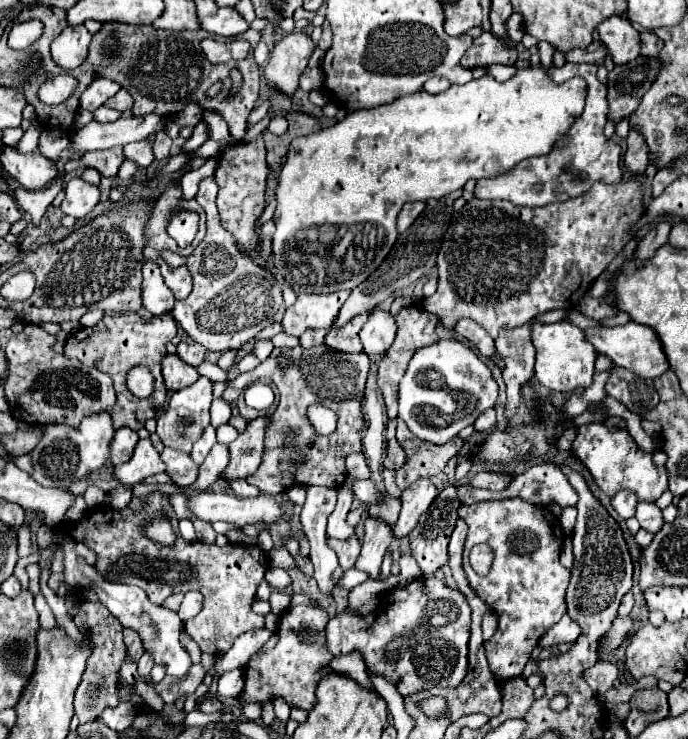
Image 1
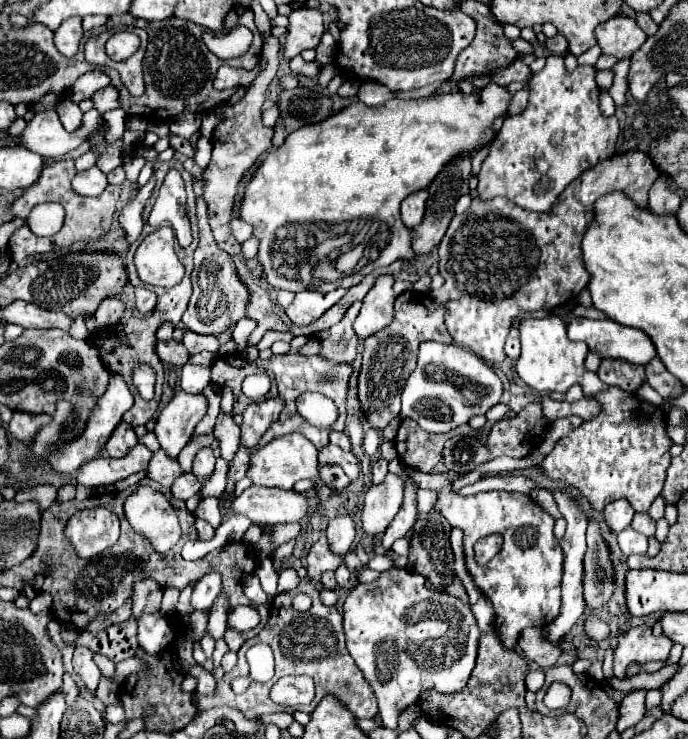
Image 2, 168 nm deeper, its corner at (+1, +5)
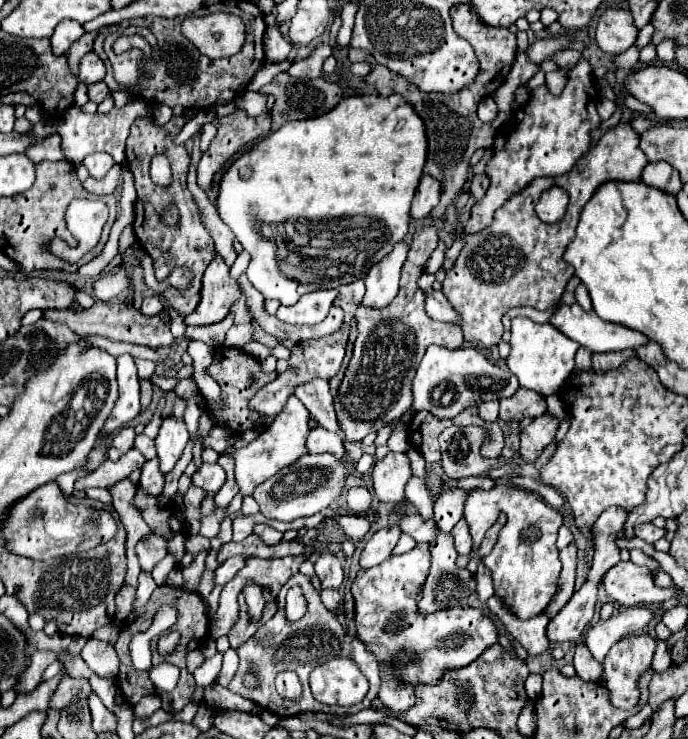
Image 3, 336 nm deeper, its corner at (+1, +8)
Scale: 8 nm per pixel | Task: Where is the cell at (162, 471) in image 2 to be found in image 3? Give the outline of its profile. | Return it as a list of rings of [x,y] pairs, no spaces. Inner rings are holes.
[[[157,458],[145,462],[143,468],[141,468],[141,478],[139,478],[139,484],[137,486],[145,494],[159,494],[163,482],[165,482],[165,476],[157,470]]]

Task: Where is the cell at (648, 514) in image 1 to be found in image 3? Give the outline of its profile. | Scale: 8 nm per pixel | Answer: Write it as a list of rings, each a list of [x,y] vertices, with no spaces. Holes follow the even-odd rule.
[[[639,524],[639,526],[635,526],[635,536],[641,538],[641,540],[645,540],[645,542],[649,542],[649,544],[653,544],[659,538],[665,536],[665,530],[657,528],[653,524]]]

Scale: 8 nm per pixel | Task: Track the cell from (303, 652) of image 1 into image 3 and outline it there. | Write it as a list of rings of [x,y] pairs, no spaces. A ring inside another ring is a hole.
[[[295,574],[287,580],[287,584],[281,588],[279,596],[277,596],[277,602],[279,602],[279,612],[269,620],[265,622],[243,646],[237,648],[237,656],[239,656],[239,668],[235,672],[235,678],[231,680],[231,686],[229,690],[247,698],[247,700],[253,700],[257,702],[261,708],[281,716],[281,718],[289,718],[289,716],[297,716],[299,712],[329,712],[329,714],[345,714],[347,708],[341,708],[341,706],[325,706],[325,704],[317,704],[311,696],[311,690],[309,690],[309,674],[313,668],[317,668],[321,662],[329,662],[333,658],[353,658],[357,662],[357,666],[361,666],[361,672],[367,676],[371,688],[367,692],[367,696],[351,706],[349,710],[351,712],[359,712],[363,708],[369,708],[369,702],[373,698],[377,698],[377,690],[379,690],[379,662],[377,662],[377,656],[359,640],[359,638],[351,638],[349,634],[343,632],[339,620],[333,616],[331,610],[327,610],[323,604],[321,604],[321,598],[319,598],[319,592],[311,586],[309,578],[305,578],[303,574]],[[291,586],[299,586],[303,590],[303,596],[307,600],[307,612],[301,620],[297,622],[289,622],[285,618],[285,612],[283,612],[283,606],[285,606],[285,594]],[[253,666],[253,670],[257,672],[259,676],[259,682],[261,686],[255,688],[255,690],[247,690],[243,686],[243,676],[247,674],[247,670]],[[283,670],[293,670],[299,674],[299,680],[303,684],[303,694],[301,698],[295,700],[295,704],[289,704],[287,698],[281,698],[275,690],[275,676]]]

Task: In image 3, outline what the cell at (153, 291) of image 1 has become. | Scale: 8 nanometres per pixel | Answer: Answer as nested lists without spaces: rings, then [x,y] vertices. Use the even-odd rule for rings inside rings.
[[[157,296],[145,298],[143,304],[141,304],[141,312],[143,312],[145,316],[155,316],[155,314],[159,314],[163,308],[165,308],[165,306],[163,306],[163,302],[161,302]]]

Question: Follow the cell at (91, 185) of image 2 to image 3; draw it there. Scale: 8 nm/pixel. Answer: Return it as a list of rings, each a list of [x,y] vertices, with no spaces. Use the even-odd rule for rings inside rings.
[[[95,152],[95,154],[89,154],[83,160],[83,164],[87,166],[87,170],[93,178],[103,178],[109,172],[109,168],[115,164],[115,160],[105,152]]]

